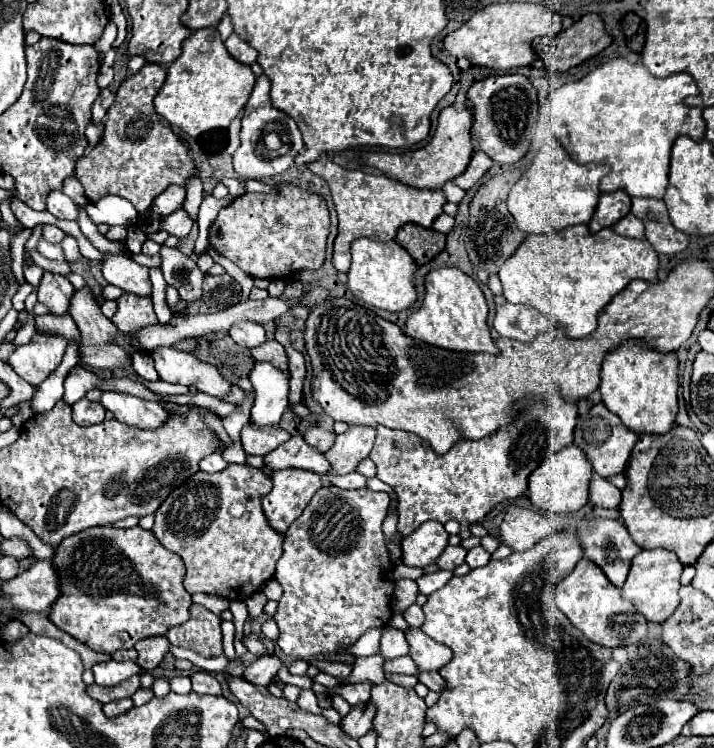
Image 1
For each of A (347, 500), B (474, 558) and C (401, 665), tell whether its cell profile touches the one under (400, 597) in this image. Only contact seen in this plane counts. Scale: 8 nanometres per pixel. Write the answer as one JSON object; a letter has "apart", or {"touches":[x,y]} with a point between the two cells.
{"A":{"touches":[392,597]},"B":"apart","C":"apart"}

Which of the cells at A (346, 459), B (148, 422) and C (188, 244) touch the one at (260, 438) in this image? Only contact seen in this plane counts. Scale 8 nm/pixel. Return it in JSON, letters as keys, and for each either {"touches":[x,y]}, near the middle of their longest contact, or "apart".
{"A":"apart","B":"apart","C":"apart"}

